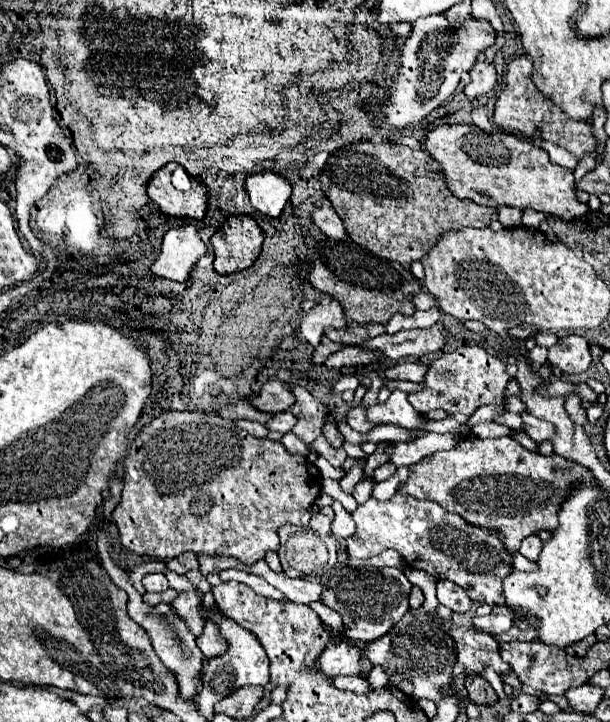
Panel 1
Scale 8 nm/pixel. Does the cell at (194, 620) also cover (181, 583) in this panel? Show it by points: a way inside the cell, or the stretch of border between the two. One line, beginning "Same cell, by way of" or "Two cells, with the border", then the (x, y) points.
Two cells, with the border (179, 592), (195, 590), (195, 593), (200, 594)

